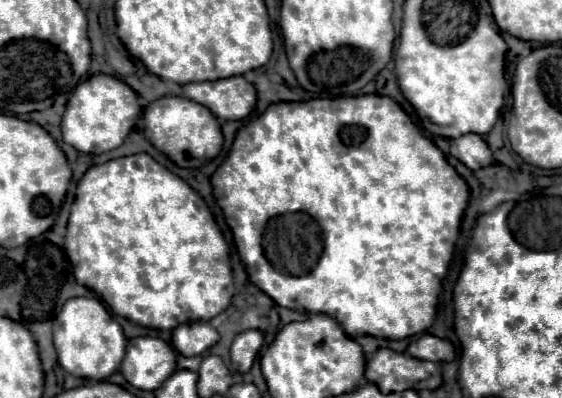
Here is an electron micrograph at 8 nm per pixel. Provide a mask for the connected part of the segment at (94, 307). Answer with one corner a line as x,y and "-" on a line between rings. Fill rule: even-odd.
69,298
55,318
53,344
65,372
79,378
105,380
119,368
127,340
121,326
97,298

